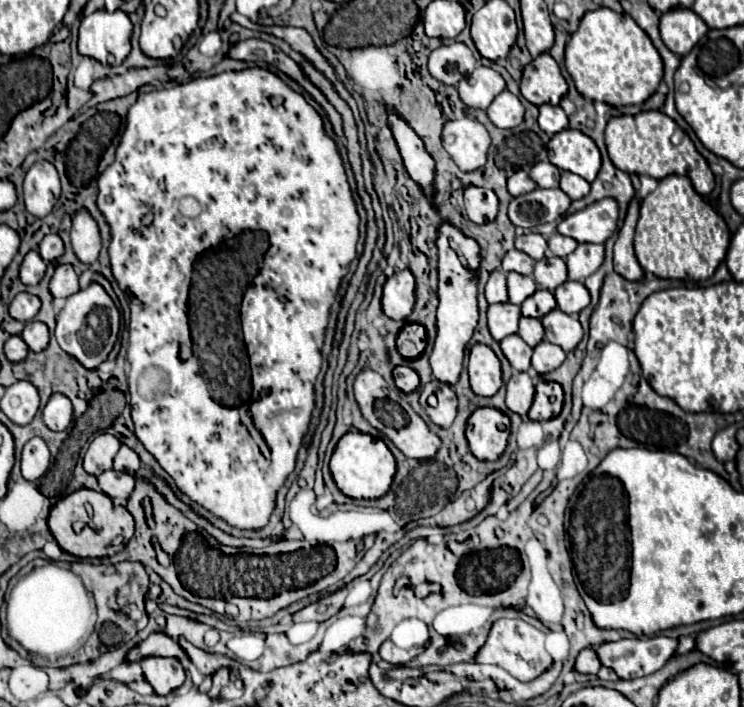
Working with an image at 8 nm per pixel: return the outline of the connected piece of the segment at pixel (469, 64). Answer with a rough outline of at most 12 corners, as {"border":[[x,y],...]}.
{"border":[[466,44],[436,48],[430,74],[456,86],[476,68]]}

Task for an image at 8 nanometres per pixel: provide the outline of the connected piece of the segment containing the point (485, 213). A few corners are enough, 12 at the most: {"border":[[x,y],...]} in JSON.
{"border":[[468,186],[464,190],[468,218],[488,224],[498,214],[492,190]]}

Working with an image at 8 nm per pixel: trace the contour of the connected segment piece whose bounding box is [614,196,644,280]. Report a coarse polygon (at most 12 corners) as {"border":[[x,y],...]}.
{"border":[[638,196],[628,204],[614,244],[614,270],[628,280],[644,276],[634,252]]}

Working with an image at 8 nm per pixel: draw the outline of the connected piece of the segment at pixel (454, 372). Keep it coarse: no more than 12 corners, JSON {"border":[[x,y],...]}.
{"border":[[438,228],[434,378],[454,386],[478,324],[480,244]]}

